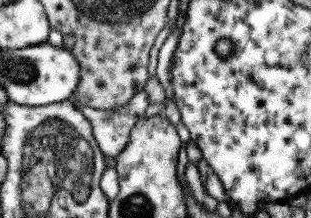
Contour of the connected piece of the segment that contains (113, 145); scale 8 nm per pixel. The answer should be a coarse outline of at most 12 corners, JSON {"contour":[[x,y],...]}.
{"contour":[[140,91],[126,107],[94,109],[77,103],[93,123],[104,156],[113,163],[151,103]]}

